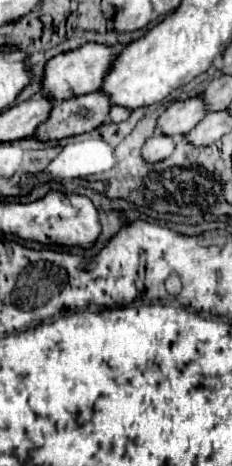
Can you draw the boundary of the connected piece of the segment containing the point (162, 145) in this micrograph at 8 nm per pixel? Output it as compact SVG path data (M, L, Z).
M156 132L142 146L142 156L144 156L144 160L158 162L158 160L164 160L166 156L170 156L174 152L174 148L176 148L176 142L174 142L172 136Z

